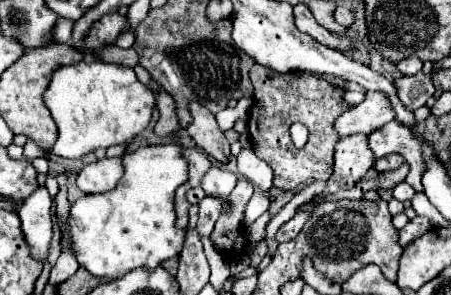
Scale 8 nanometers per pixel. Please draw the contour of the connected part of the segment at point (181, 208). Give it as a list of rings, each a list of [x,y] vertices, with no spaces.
[[[183,184],[183,186],[179,186],[179,190],[177,190],[177,194],[175,194],[175,212],[177,212],[177,222],[175,222],[175,226],[177,228],[187,228],[187,210],[189,210],[189,202],[187,202],[187,198],[185,198],[185,192],[189,190],[191,186],[187,186],[187,184]]]

